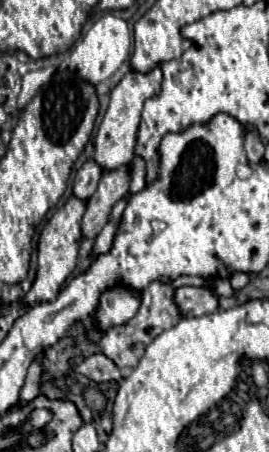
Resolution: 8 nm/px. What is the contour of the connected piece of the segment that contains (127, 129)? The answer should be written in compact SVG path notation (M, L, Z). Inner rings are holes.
M161 67L153 69L147 75L129 71L119 81L119 85L111 91L111 103L109 103L109 109L107 109L101 125L99 125L99 131L95 137L95 155L93 155L97 165L101 165L103 173L119 169L121 165L129 165L133 161L133 157L135 157L135 153L133 153L135 135L137 135L139 121L141 121L143 103L145 103L145 99L159 93L159 85L161 85Z

